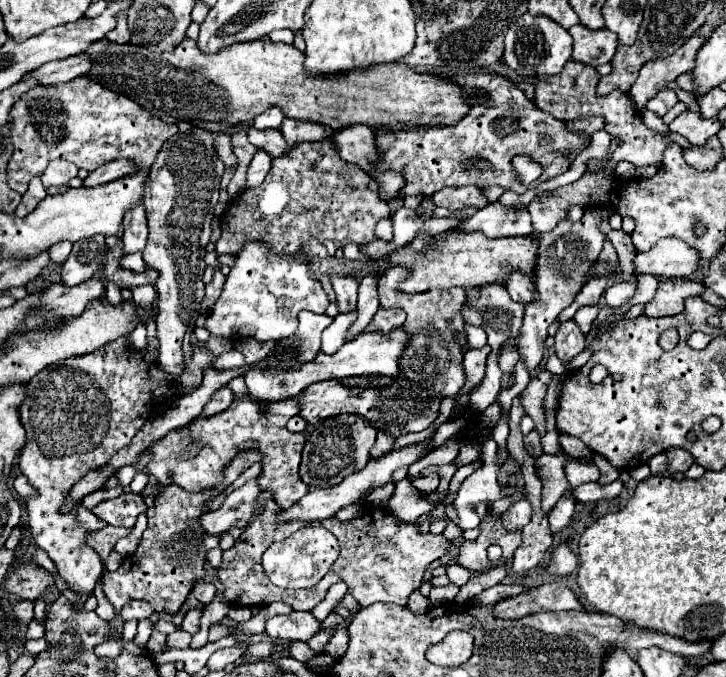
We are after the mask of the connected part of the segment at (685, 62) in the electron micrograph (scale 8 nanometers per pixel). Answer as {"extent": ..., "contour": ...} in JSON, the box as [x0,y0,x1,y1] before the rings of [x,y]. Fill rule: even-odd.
{"extent":[628,34,704,112],"contour":[[[694,34],[684,46],[680,46],[672,56],[664,58],[664,60],[652,60],[648,62],[642,70],[638,80],[634,82],[634,86],[630,88],[628,96],[630,102],[634,104],[634,108],[638,108],[638,112],[644,110],[646,102],[656,96],[660,90],[664,90],[670,82],[674,82],[680,74],[690,72],[694,68],[694,60],[696,60],[696,52],[700,50],[700,46],[704,44],[704,38],[700,38],[698,34]]]}

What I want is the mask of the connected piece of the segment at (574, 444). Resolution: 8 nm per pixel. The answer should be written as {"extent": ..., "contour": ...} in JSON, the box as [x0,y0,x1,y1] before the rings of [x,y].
{"extent":[558,432,592,458],"contour":[[[558,432],[558,440],[560,440],[562,450],[564,450],[566,454],[570,454],[570,456],[586,456],[586,458],[592,456],[592,450],[590,450],[582,440],[578,440],[578,438],[574,438],[574,436],[570,438],[570,436]]]}

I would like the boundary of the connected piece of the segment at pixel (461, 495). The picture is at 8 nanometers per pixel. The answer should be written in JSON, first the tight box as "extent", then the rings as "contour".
{"extent":[456,440,516,530],"contour":[[[486,440],[482,444],[482,460],[484,466],[480,470],[476,470],[474,474],[470,474],[458,492],[456,498],[456,510],[458,510],[458,526],[464,530],[476,528],[480,524],[480,518],[474,510],[476,504],[480,504],[482,500],[492,500],[492,496],[498,496],[498,500],[505,496],[513,495],[516,492],[514,487],[507,490],[500,490],[498,482],[496,482],[496,474],[500,470],[498,460],[498,446],[494,440]]]}

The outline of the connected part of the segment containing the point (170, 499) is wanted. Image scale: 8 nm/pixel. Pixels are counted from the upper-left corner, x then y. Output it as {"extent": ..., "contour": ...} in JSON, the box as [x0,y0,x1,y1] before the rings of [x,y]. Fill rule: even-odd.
{"extent":[102,452,262,614],"contour":[[[240,452],[224,468],[224,480],[220,482],[220,486],[212,486],[202,492],[186,492],[180,486],[164,488],[162,496],[146,512],[148,528],[142,534],[142,540],[134,550],[134,554],[126,556],[116,572],[106,572],[102,578],[104,594],[110,600],[110,604],[116,608],[116,612],[120,612],[122,606],[130,600],[144,600],[154,606],[156,612],[168,612],[168,614],[180,612],[194,584],[204,580],[206,572],[204,564],[208,550],[216,548],[220,542],[220,536],[210,536],[208,532],[202,532],[202,526],[198,524],[200,516],[208,512],[208,504],[218,494],[222,494],[246,468],[250,468],[254,462],[260,460],[262,460],[260,452]],[[174,544],[186,544],[186,558],[182,550],[176,552]]]}

